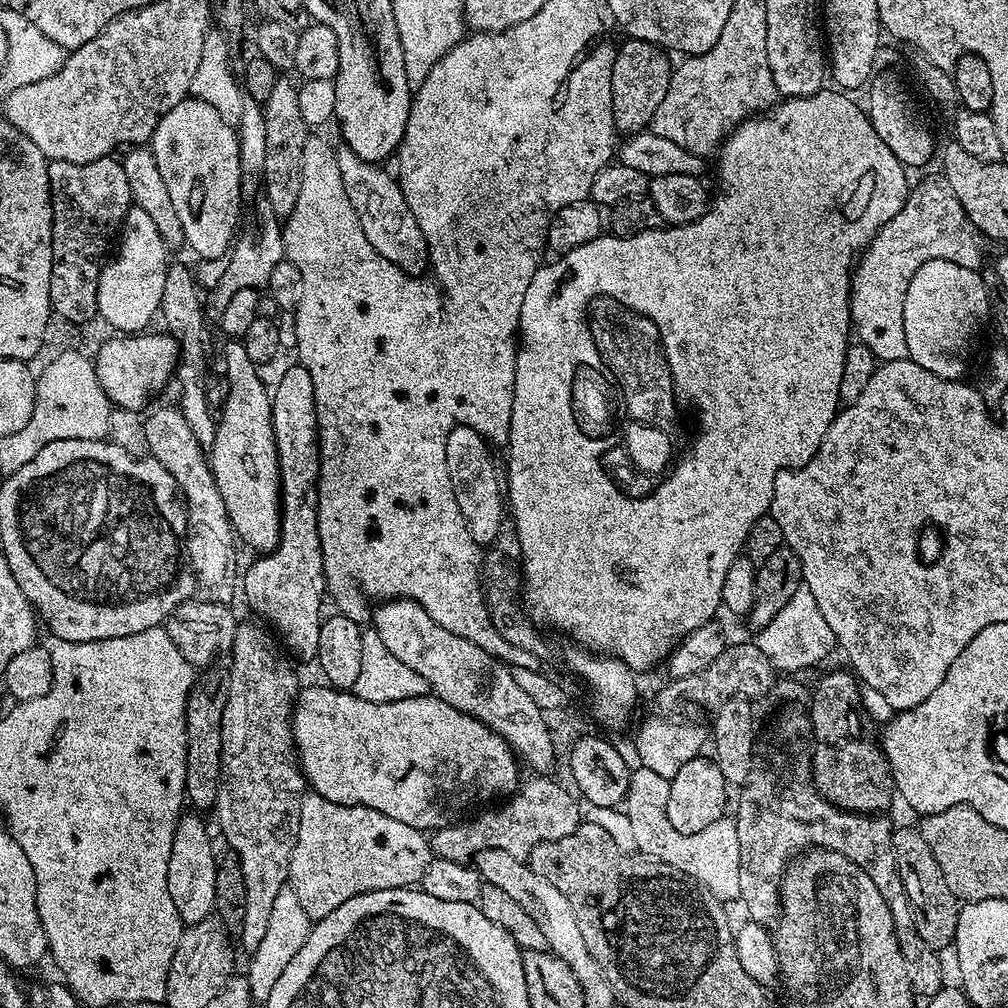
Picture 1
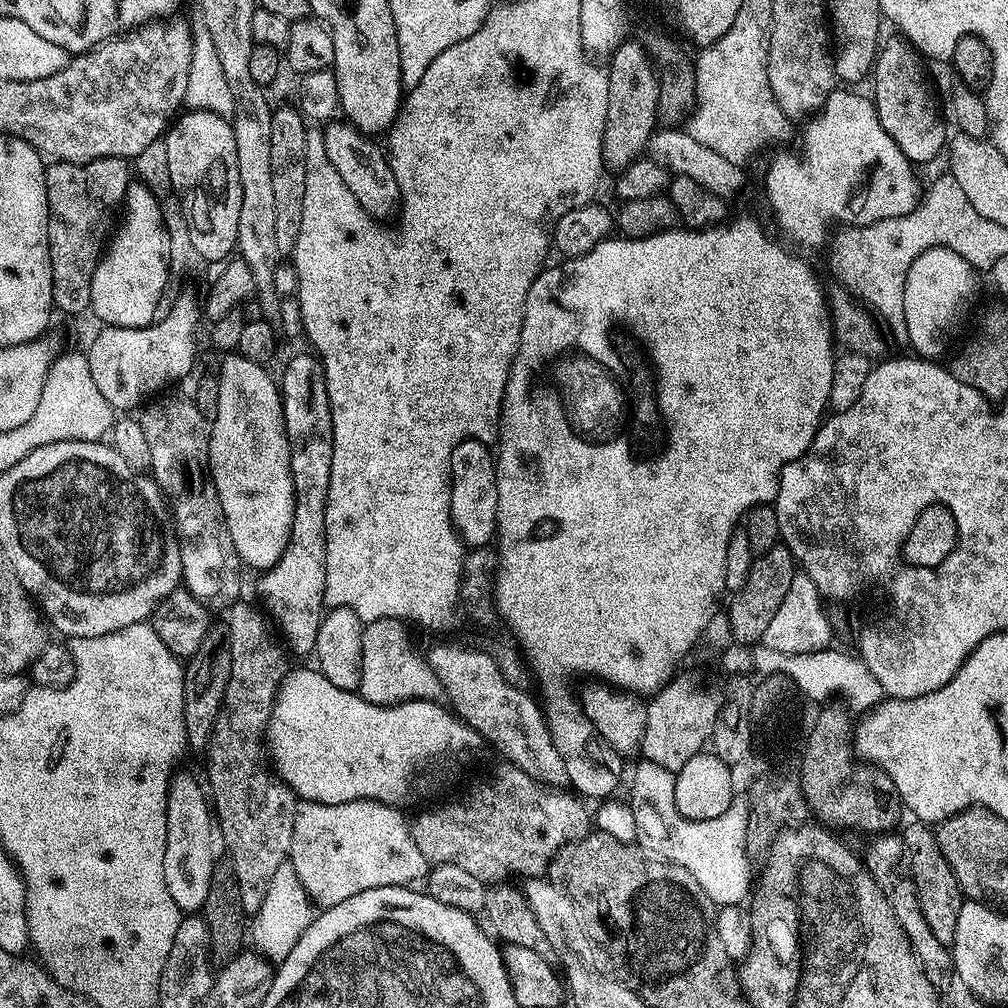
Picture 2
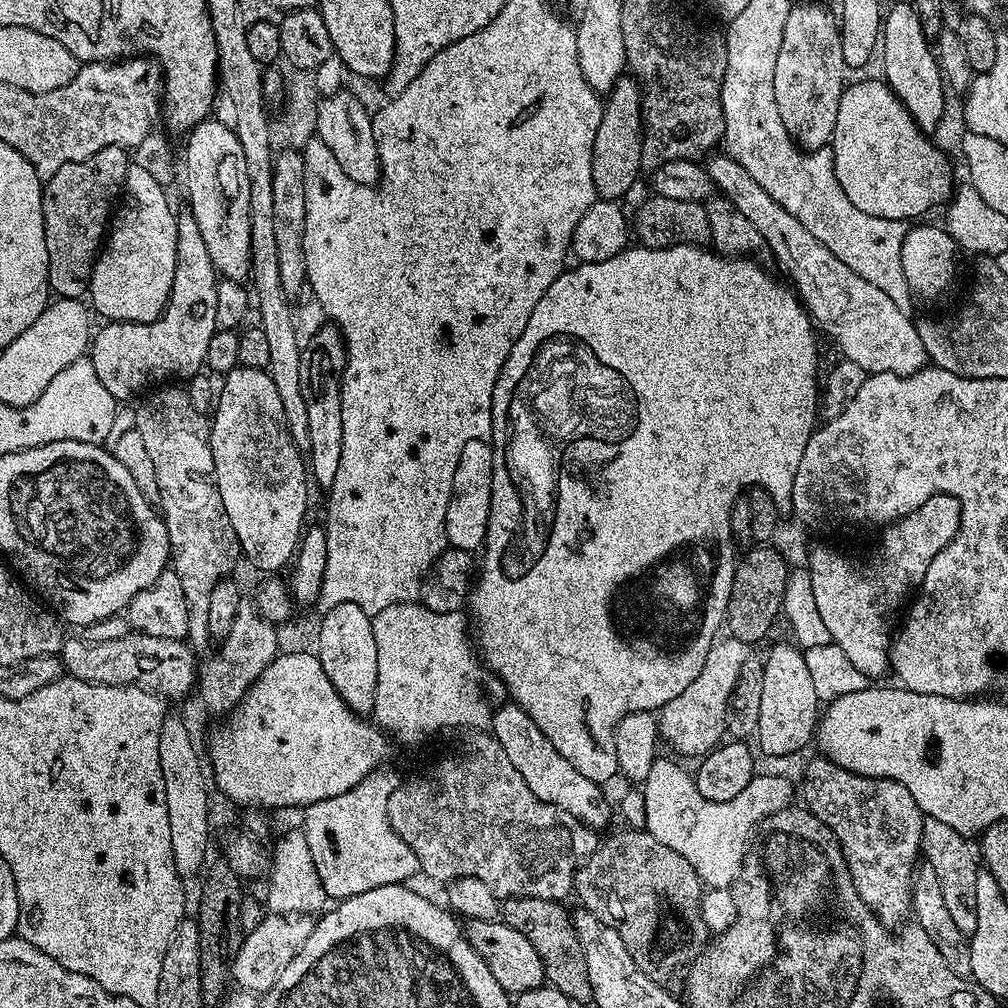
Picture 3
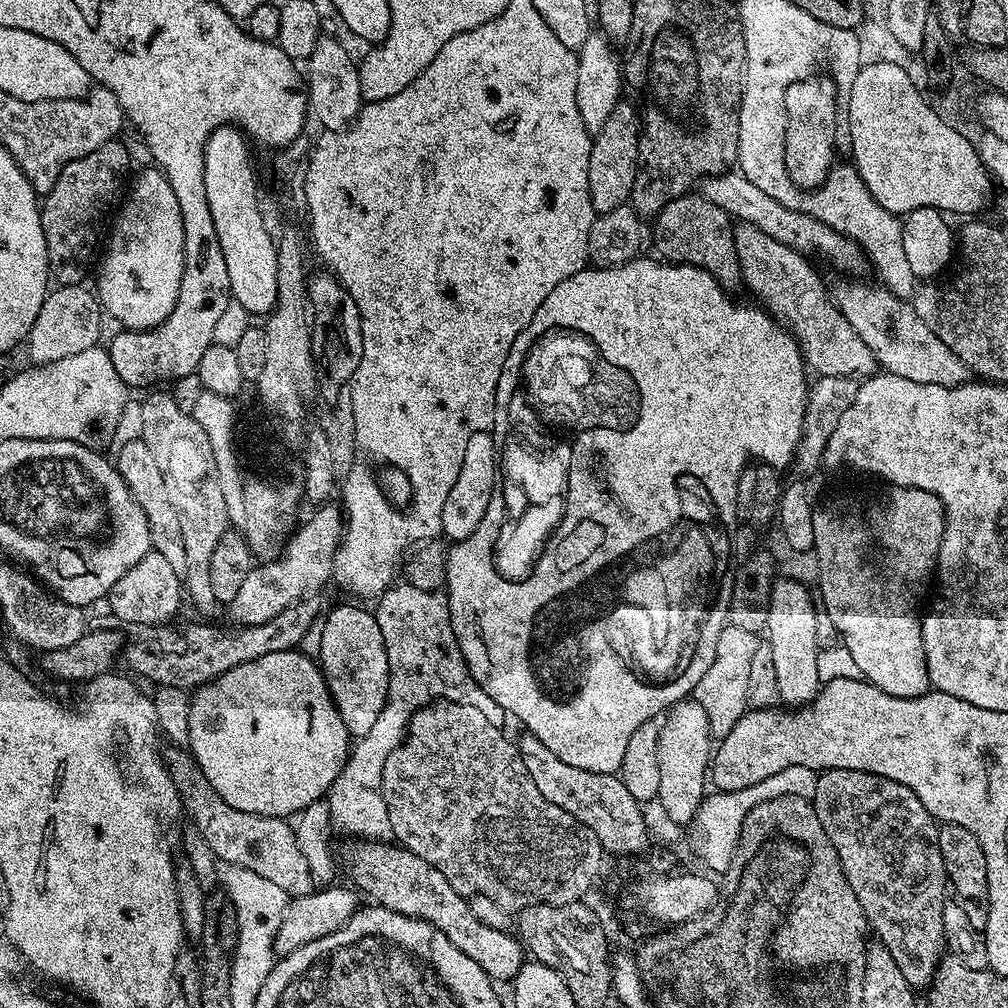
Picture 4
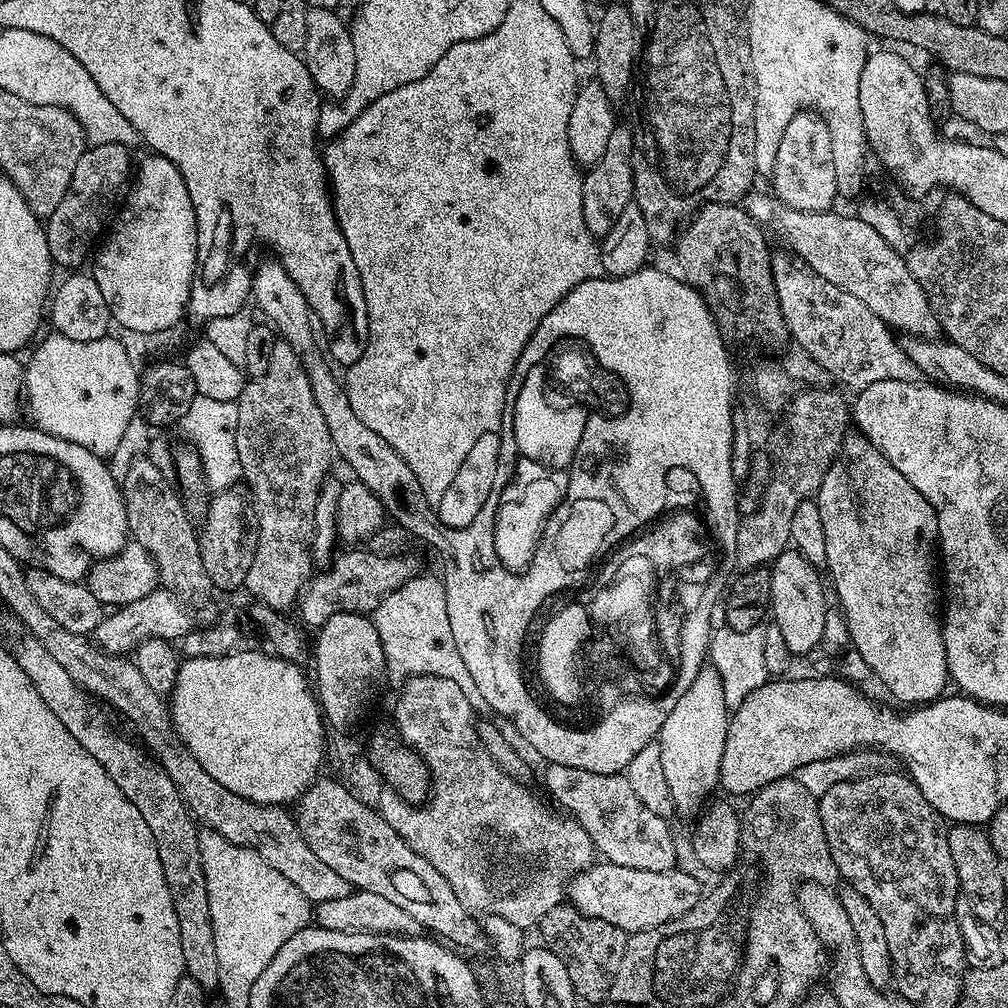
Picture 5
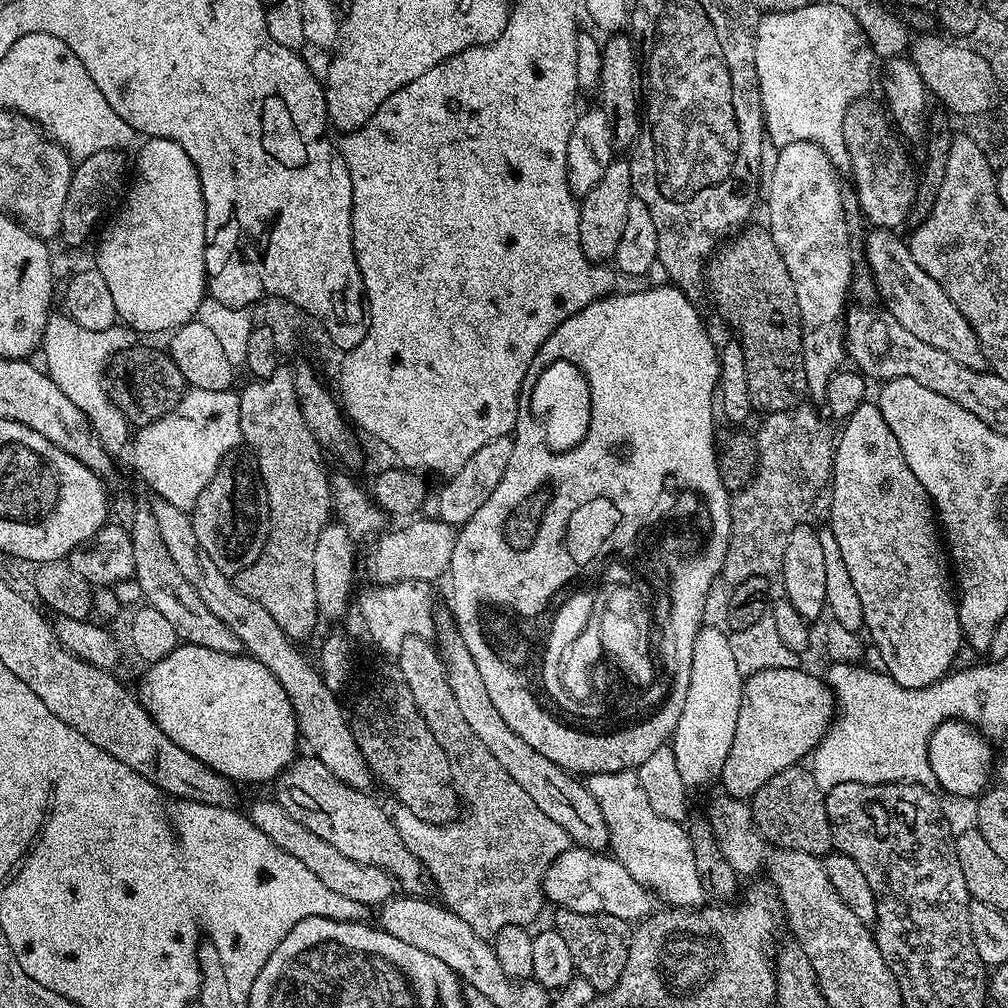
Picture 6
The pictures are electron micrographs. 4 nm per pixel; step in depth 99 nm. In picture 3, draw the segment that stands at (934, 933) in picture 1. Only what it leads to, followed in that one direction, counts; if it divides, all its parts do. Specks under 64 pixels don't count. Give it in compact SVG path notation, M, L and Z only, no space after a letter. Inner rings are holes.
M931 818L924 821L920 851L923 859L928 859L927 867L938 878L942 898L946 898L946 910L950 910L950 918L954 918L954 926L965 934L971 934L976 928L976 887L982 871L977 845L972 843L969 837L954 830L954 826L946 826L946 822Z

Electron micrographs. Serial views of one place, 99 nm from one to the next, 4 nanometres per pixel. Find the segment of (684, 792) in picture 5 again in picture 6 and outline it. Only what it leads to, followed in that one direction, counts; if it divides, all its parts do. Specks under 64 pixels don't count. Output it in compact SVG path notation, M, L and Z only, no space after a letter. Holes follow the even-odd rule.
M710 624L695 636L690 685L682 715L675 727L670 747L678 763L685 787L694 788L717 781L724 769L741 710L744 677L738 671L731 653L729 635Z

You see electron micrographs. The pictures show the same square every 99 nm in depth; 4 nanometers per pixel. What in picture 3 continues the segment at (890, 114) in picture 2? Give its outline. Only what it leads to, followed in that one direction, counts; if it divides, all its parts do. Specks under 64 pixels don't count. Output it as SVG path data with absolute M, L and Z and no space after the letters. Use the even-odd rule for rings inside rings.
M911 3L896 4L882 16L882 56L884 52L883 79L895 96L906 106L916 127L925 134L940 124L944 116L944 92L946 81L940 70L940 61L930 43L930 37L922 30L915 7Z

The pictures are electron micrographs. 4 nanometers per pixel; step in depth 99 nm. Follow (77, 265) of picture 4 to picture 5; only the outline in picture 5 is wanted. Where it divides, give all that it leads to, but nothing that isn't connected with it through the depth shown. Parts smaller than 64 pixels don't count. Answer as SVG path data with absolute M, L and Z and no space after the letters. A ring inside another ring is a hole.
M97 144L84 151L82 158L78 158L78 166L74 166L74 178L70 178L70 186L62 202L58 202L54 214L46 217L44 233L50 246L53 265L57 269L79 269L79 264L88 255L88 259L93 255L106 228L104 219L108 216L108 204L115 202L116 195L118 200L122 189L129 183L128 156L129 149L117 144Z

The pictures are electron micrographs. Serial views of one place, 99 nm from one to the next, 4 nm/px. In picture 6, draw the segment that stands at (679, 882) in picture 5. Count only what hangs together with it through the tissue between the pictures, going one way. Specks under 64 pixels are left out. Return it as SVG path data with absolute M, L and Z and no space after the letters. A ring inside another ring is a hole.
M569 846L546 870L544 898L557 909L574 910L578 914L610 914L629 922L639 922L653 911L654 896L641 886L611 855L600 850Z

